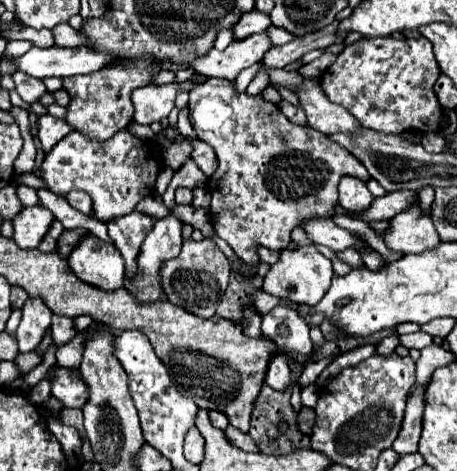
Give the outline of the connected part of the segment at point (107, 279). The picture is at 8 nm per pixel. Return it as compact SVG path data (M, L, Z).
M84 234L74 246L68 258L70 270L84 282L102 288L118 290L122 288L124 262L116 246L100 240L94 234Z

